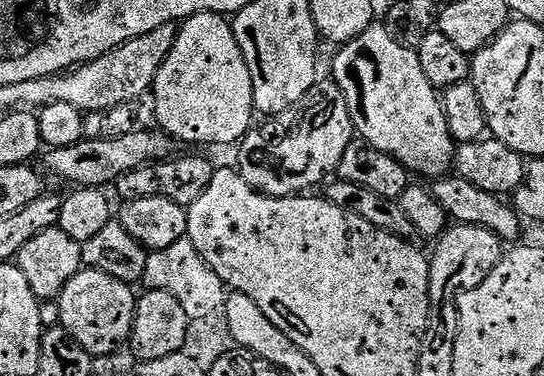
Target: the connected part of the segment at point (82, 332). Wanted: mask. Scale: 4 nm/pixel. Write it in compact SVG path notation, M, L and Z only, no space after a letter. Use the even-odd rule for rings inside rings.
M84 268L65 284L59 294L58 321L69 332L69 336L85 348L92 356L111 356L119 345L131 337L135 323L137 294L128 283L117 280L100 270Z

